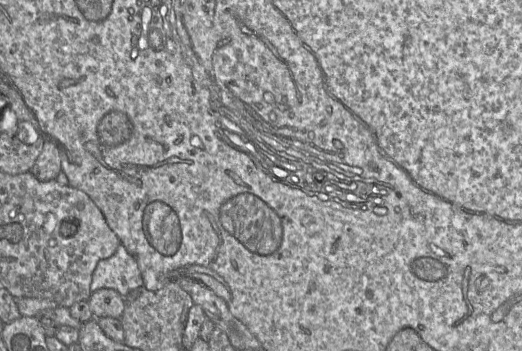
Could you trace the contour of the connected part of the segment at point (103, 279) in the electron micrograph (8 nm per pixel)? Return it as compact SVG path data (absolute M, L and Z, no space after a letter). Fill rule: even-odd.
M120 242L111 257L97 263L90 290L93 293L101 288L112 288L125 297L130 291L141 286L143 286L143 278L139 266Z

